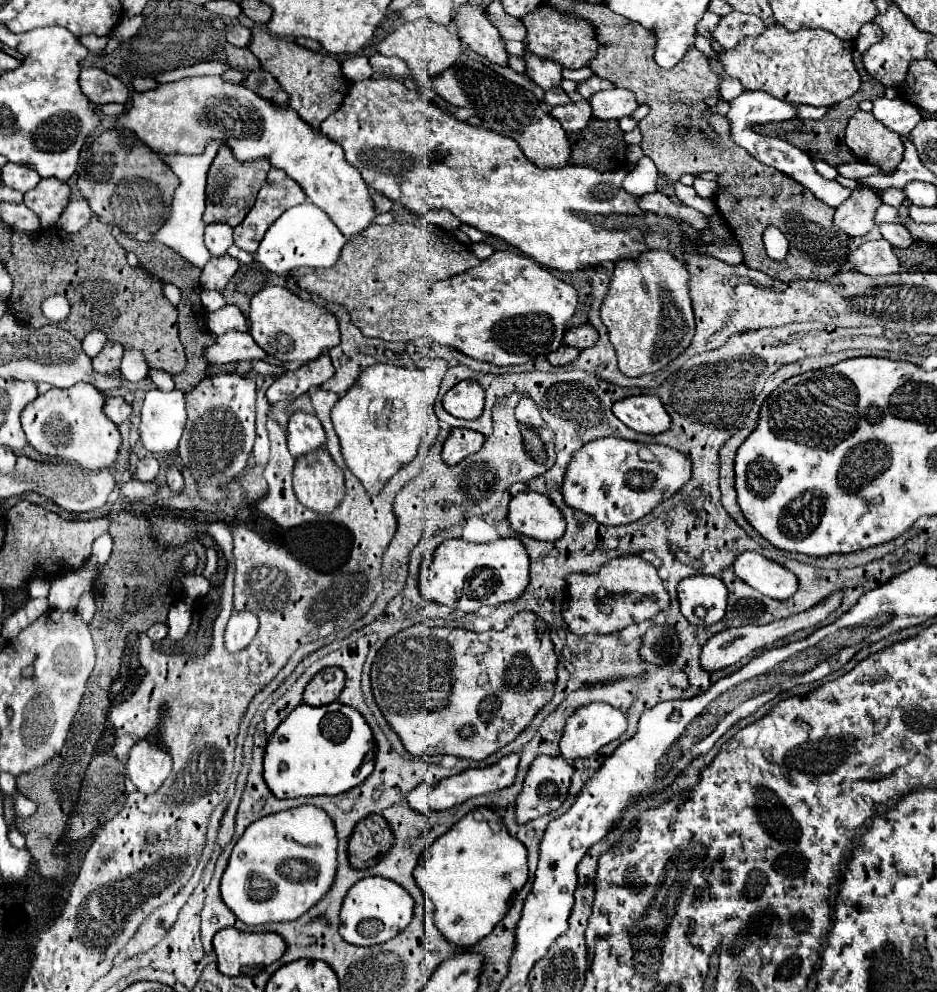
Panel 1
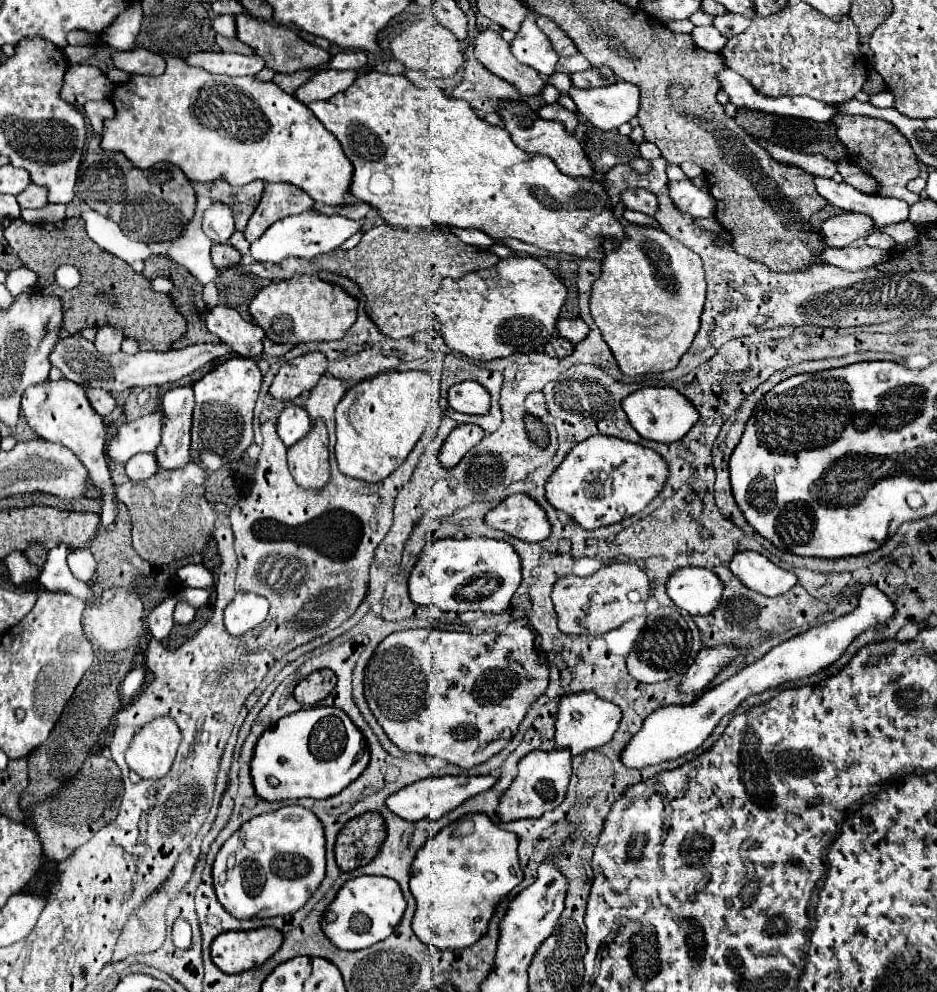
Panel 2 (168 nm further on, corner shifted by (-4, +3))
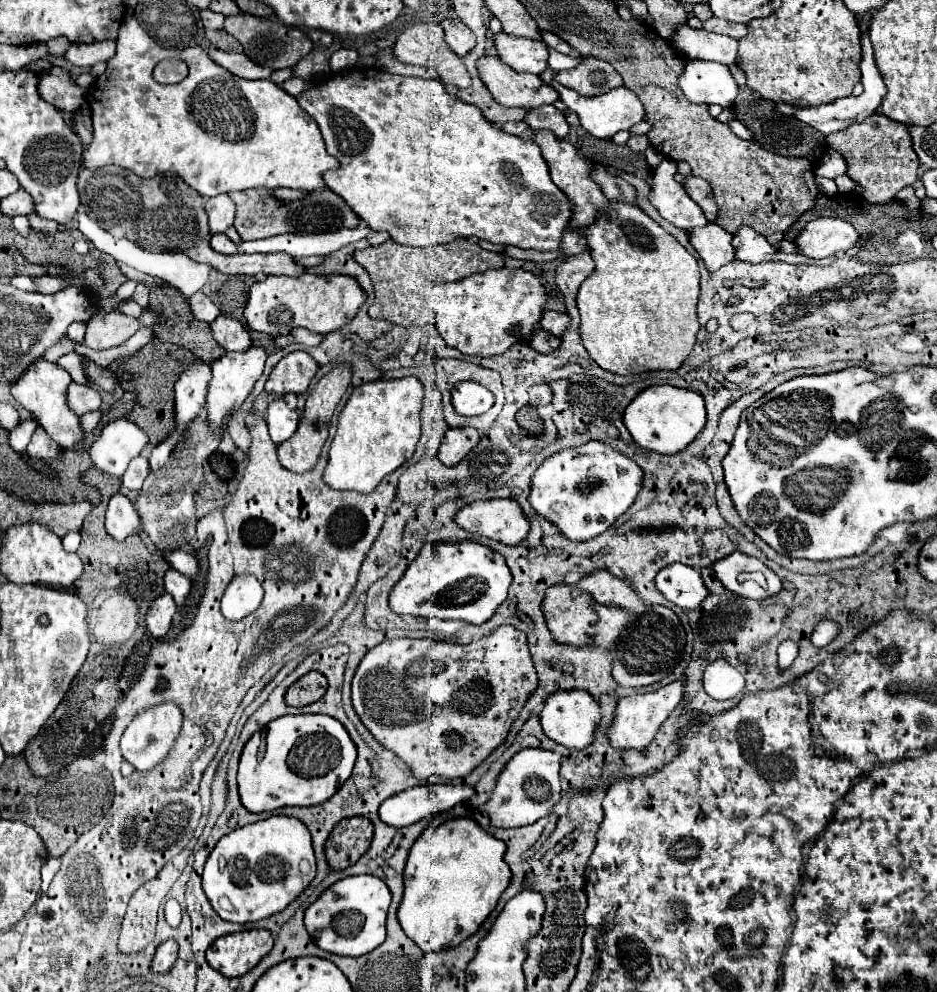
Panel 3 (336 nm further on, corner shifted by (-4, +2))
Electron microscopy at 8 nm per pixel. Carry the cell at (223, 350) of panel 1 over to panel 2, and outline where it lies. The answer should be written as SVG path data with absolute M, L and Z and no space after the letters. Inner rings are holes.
M79 334L77 336L71 336L71 338L61 338L61 342L55 346L53 350L53 366L57 366L63 376L71 382L77 382L85 388L101 388L101 390L107 390L107 392L123 392L123 390L129 390L129 388L147 388L147 386L165 386L165 384L171 384L171 382L177 382L181 376L189 376L193 370L205 366L207 362L213 362L217 358L223 358L227 354L233 354L229 352L229 348L225 348L225 344L195 344L195 346L187 346L187 348L181 348L181 350L167 350L167 352L139 352L139 354L123 354L123 352L117 352L117 354L111 354L111 356L103 356L97 352L97 348L93 346L93 342L81 338Z

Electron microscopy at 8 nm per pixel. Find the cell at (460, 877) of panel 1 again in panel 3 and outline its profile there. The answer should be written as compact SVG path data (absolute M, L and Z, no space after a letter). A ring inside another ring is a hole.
M457 817L437 829L425 831L409 851L405 867L405 895L397 911L399 923L407 937L411 937L423 951L451 949L471 937L495 909L499 895L511 883L511 871L503 859L505 849L507 847L501 839L489 835L475 819L469 817Z

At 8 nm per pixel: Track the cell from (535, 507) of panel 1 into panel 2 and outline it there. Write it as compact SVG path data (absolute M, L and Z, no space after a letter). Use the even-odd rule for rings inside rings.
M513 494L485 514L485 524L523 542L549 538L551 524L545 512L525 494Z

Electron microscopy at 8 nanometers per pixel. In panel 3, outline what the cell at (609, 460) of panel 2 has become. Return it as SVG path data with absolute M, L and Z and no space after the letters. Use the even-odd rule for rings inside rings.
M603 441L563 449L543 461L531 479L529 503L553 521L571 541L587 541L607 531L637 499L643 487L643 469Z

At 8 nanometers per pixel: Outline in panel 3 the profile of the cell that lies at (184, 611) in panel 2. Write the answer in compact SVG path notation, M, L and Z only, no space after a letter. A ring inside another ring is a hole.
M169 569L165 573L165 591L175 599L177 609L185 607L189 589L191 589L191 581L187 577L183 577L181 573L177 573L175 569Z

